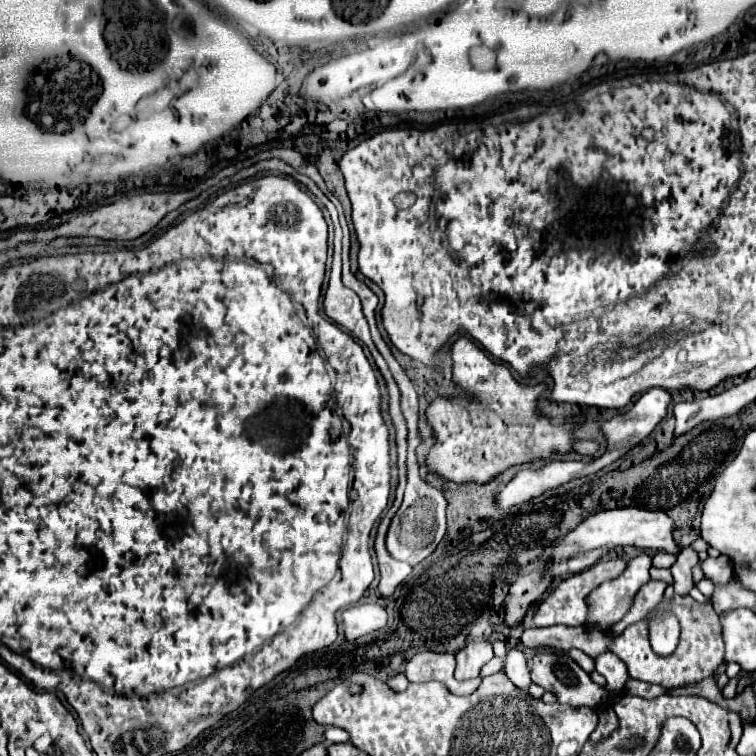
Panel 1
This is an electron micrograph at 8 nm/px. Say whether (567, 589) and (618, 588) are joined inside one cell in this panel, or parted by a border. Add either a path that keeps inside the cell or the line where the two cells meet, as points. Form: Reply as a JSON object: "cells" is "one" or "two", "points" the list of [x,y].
{"cells":"two","points":[[590,609],[590,606],[588,606],[588,596],[597,587],[600,587],[600,584],[616,579],[616,576],[621,576],[624,570]]}

